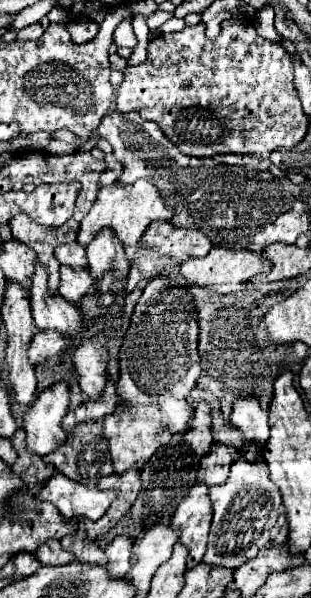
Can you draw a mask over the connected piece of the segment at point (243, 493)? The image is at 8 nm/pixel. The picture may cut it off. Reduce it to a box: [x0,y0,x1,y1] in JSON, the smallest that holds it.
[204,457,282,569]

